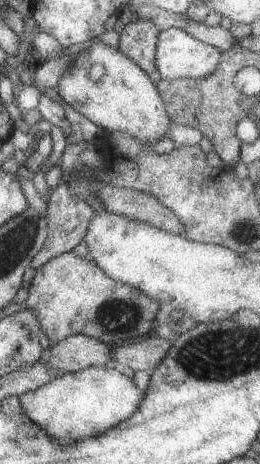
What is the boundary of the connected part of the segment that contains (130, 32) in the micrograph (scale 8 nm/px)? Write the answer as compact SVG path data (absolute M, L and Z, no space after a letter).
M139 17L123 26L119 32L117 45L119 52L129 60L133 60L133 63L137 64L154 84L160 81L157 68L153 64L153 52L159 32L159 28L151 20Z

